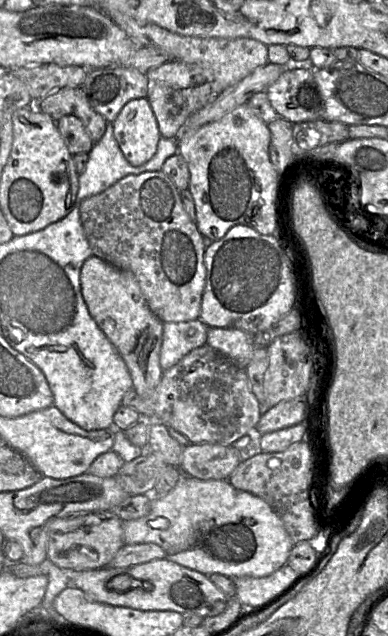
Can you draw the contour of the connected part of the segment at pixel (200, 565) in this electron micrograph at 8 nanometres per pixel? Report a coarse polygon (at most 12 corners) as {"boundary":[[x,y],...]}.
{"boundary":[[180,476],[125,544],[205,575],[268,576],[294,546],[263,499]]}

